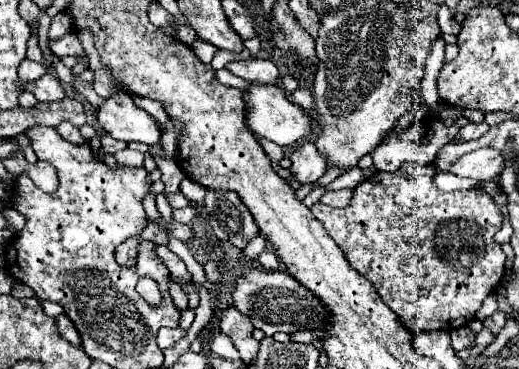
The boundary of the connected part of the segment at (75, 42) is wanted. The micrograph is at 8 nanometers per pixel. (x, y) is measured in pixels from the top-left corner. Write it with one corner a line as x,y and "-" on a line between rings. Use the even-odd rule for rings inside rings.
66,33
62,39
50,41
50,49
52,49
52,53
56,53
58,57
70,55
70,57
76,57
76,59
84,59
84,55
86,55
84,49
82,49
80,39
78,39
74,33

